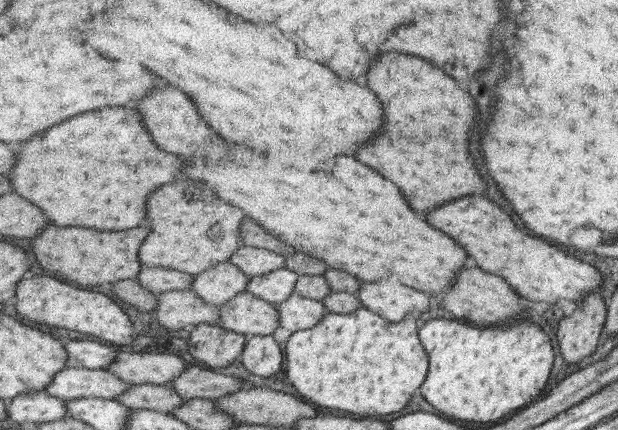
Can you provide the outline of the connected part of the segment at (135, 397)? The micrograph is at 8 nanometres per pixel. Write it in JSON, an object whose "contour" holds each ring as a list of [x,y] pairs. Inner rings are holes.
{"contour":[[[131,384],[132,389],[116,400],[132,410],[148,409],[166,414],[184,405],[184,399],[169,385]]]}

